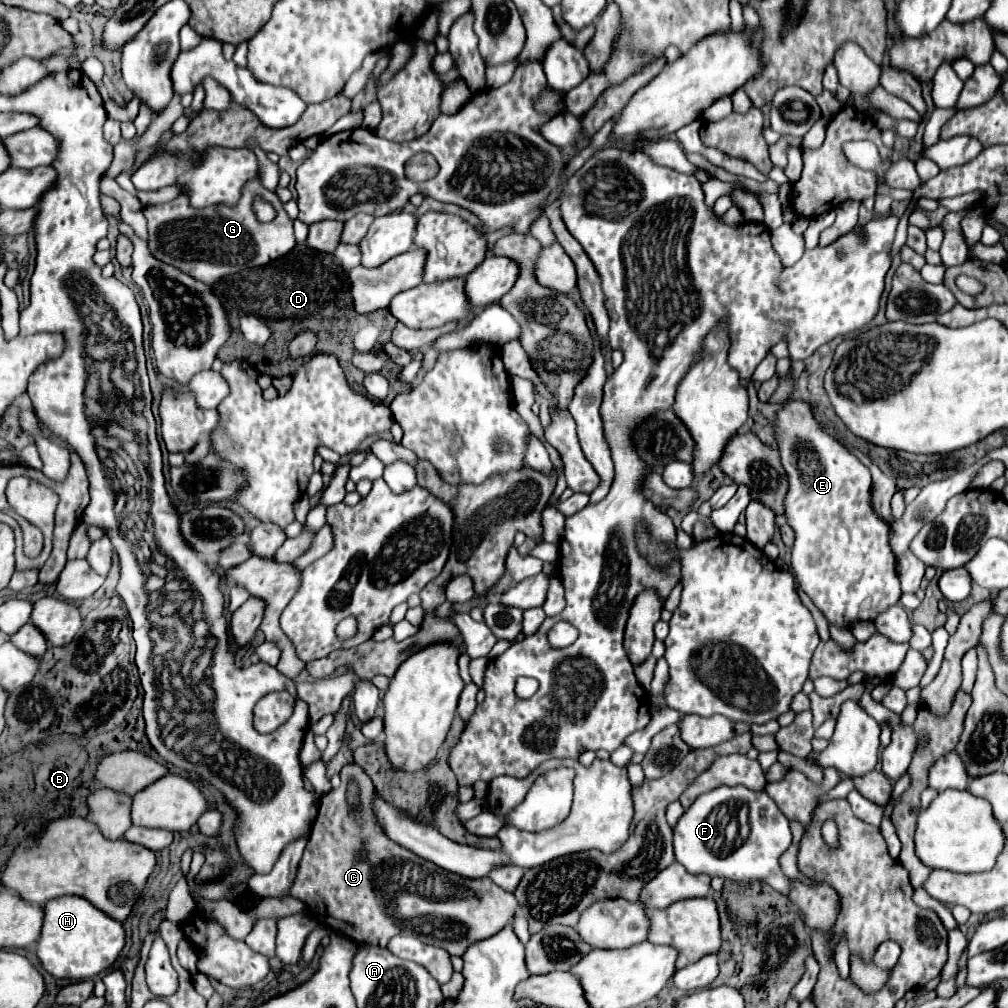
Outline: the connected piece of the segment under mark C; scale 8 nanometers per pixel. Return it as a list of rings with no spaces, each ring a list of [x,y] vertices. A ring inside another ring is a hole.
[[[358,788],[358,804],[362,804],[362,814],[370,816],[364,818],[362,814],[356,814],[356,808],[348,804],[346,790],[332,790],[320,798],[320,808],[316,822],[312,826],[310,840],[304,848],[304,856],[298,866],[296,882],[290,890],[294,898],[304,900],[310,911],[321,924],[342,932],[344,936],[352,938],[358,944],[368,946],[386,946],[388,940],[396,934],[408,934],[418,938],[424,944],[438,946],[448,950],[452,956],[462,956],[466,948],[474,942],[486,940],[494,934],[498,934],[502,928],[510,926],[514,922],[518,900],[512,892],[502,890],[496,886],[490,878],[464,878],[460,874],[442,870],[440,866],[416,856],[414,852],[398,846],[396,842],[388,840],[384,832],[374,824],[370,800],[376,794],[376,790],[360,790]],[[374,844],[374,856],[364,856],[372,850]]]

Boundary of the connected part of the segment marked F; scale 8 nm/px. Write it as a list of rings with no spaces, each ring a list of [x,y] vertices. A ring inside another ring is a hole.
[[[720,786],[714,788],[694,800],[694,804],[680,816],[678,824],[672,828],[674,832],[674,856],[676,860],[692,874],[708,874],[708,876],[724,876],[736,882],[766,882],[774,890],[788,894],[790,880],[780,872],[778,858],[786,852],[792,842],[792,830],[788,818],[778,810],[778,806],[768,798],[768,794],[752,792],[744,786]]]

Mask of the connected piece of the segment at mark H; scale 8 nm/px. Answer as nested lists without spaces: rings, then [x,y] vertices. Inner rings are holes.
[[[60,896],[44,904],[46,920],[36,954],[42,966],[56,978],[86,980],[108,970],[126,946],[124,924],[104,914],[92,902],[80,896]]]

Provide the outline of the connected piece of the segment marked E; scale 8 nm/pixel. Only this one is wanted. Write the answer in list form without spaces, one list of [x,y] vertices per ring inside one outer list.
[[[792,400],[778,412],[776,436],[780,458],[790,478],[790,490],[784,502],[788,524],[796,532],[792,570],[798,584],[832,624],[850,628],[854,620],[874,620],[876,614],[898,602],[900,582],[896,574],[896,556],[888,544],[890,526],[874,514],[870,504],[870,470],[850,450],[846,450],[834,438],[828,438],[828,434],[816,426],[810,406],[802,400]]]

